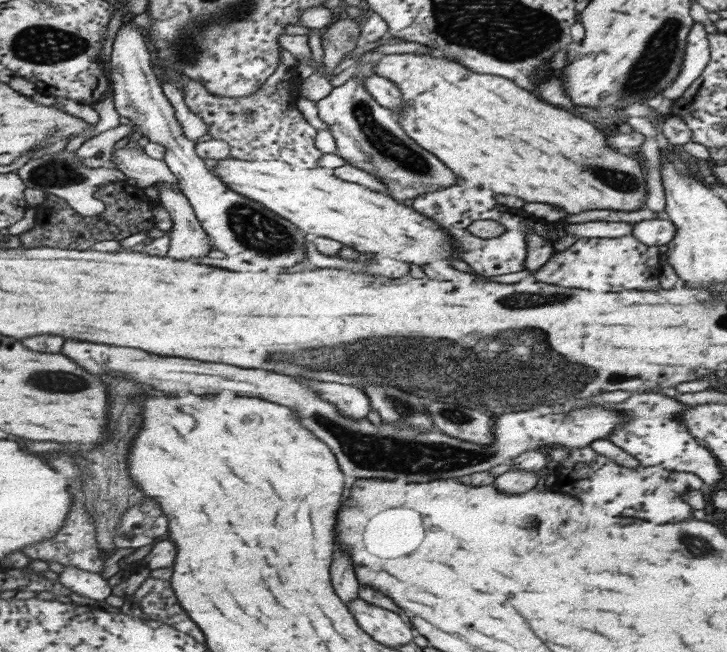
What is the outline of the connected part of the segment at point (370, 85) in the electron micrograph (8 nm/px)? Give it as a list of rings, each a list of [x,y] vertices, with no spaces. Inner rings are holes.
[[[375,74],[365,78],[363,83],[375,100],[379,101],[384,108],[390,109],[397,119],[400,113],[406,110],[403,91],[399,85],[395,84],[395,81]]]

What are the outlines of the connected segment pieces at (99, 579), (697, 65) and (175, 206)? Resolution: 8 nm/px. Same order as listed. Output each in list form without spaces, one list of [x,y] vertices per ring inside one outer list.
[[[66,566],[63,572],[58,574],[58,580],[63,587],[69,588],[76,595],[97,602],[103,602],[111,596],[112,585],[100,573]]]
[[[695,22],[687,36],[686,55],[682,58],[682,66],[673,83],[661,92],[663,98],[673,100],[683,95],[685,89],[701,74],[709,62],[707,33],[703,24]]]
[[[157,186],[159,189],[159,204],[170,214],[173,225],[170,231],[170,249],[167,256],[177,260],[189,260],[199,256],[211,256],[213,253],[213,242],[209,234],[201,226],[198,216],[189,198],[181,190],[174,192],[170,188]]]

